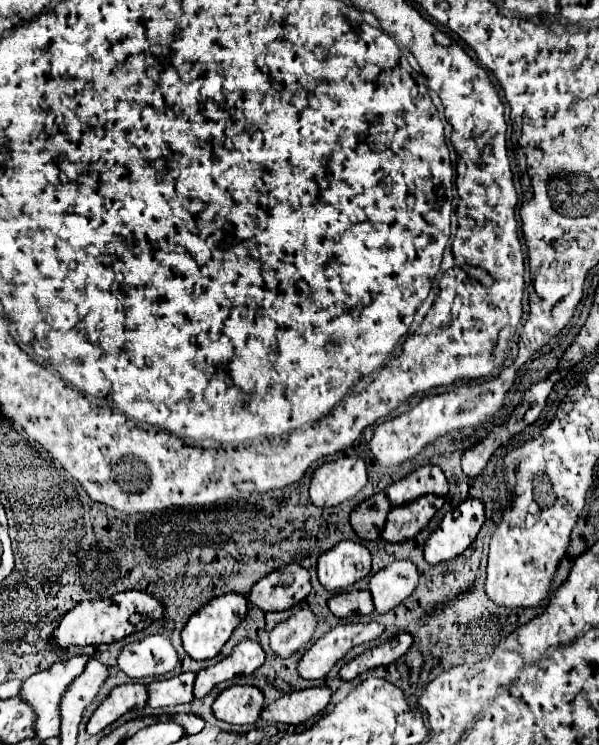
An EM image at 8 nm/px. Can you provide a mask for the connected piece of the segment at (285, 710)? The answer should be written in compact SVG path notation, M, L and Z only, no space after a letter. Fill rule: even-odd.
M306 688L286 694L264 708L262 720L278 724L304 724L312 716L320 714L330 702L328 688Z

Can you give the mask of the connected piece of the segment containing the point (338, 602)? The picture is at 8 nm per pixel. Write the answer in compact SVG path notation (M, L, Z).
M356 590L356 592L344 592L344 594L334 594L328 600L328 608L332 610L334 616L344 618L352 614L372 614L374 604L372 604L372 594L368 590Z

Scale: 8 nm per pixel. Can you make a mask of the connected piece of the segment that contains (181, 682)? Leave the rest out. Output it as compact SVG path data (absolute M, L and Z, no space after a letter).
M182 672L174 678L156 680L148 684L148 706L166 708L176 704L186 704L194 698L192 684L196 680L194 672Z

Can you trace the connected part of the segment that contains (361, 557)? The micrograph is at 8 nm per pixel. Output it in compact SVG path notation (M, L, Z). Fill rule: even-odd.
M352 540L336 544L328 552L324 552L318 560L318 580L330 592L354 584L356 580L368 576L368 572L370 572L368 548Z

